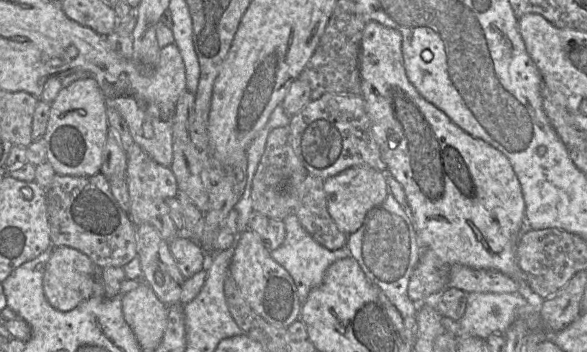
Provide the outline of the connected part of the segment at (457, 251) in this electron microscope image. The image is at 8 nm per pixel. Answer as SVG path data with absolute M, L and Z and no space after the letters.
M368 21L363 32L359 69L361 76L361 93L364 99L367 114L371 120L372 131L378 144L381 158L386 165L386 175L391 175L403 187L407 204L413 215L413 225L418 242L420 243L420 257L411 275L408 285L408 295L416 304L435 302L436 297L447 287L450 268L455 264L468 266L474 269L490 269L499 271L512 277L520 283L526 283L526 275L518 265L516 250L521 235L527 231L525 228L525 203L520 182L508 158L488 143L466 133L448 116L434 105L425 100L409 81L402 54L402 35L399 31L386 27L376 21Z

